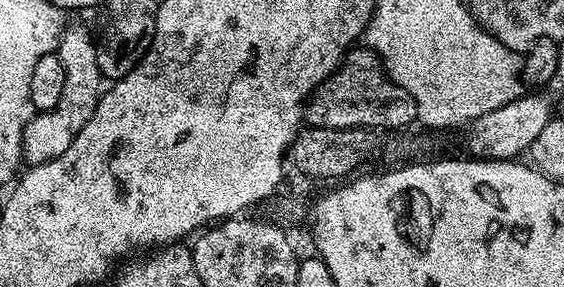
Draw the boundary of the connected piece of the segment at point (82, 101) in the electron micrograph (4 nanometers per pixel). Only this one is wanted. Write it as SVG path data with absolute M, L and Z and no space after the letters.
M71 24L64 29L62 37L59 39L57 53L59 59L65 64L65 92L61 96L57 108L36 113L24 129L23 157L31 166L36 166L61 156L61 152L65 152L65 148L69 148L69 144L73 144L77 132L81 132L81 128L85 128L89 116L95 111L95 106L99 102L101 93L101 85L99 86L101 84L101 77L97 66L96 43L93 34L91 36L90 32L83 26L72 26Z

